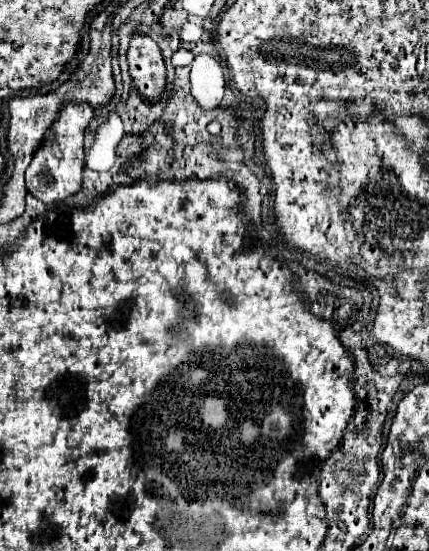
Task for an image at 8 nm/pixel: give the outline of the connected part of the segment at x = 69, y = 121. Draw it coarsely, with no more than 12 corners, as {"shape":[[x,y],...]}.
{"shape":[[63,103],[25,171],[31,195],[63,201],[83,181],[89,103]]}

